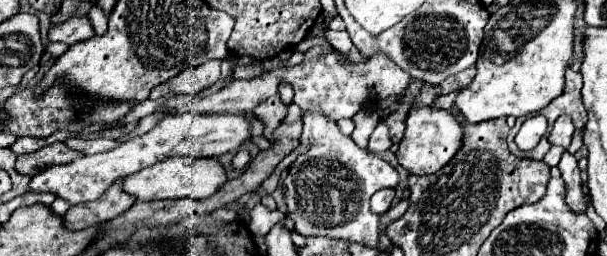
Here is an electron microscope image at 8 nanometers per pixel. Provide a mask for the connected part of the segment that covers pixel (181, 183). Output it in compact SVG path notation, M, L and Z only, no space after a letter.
M169 157L151 167L145 167L141 173L133 173L125 179L123 189L135 195L141 201L153 199L207 199L219 191L227 181L227 171L219 159L193 159L193 157Z

